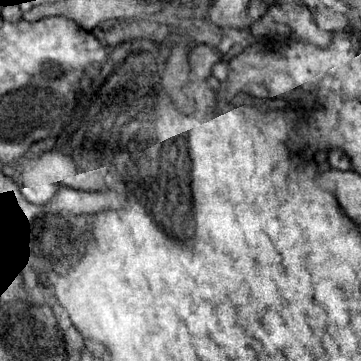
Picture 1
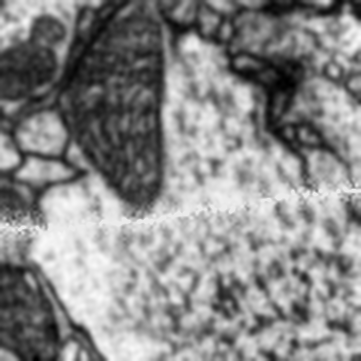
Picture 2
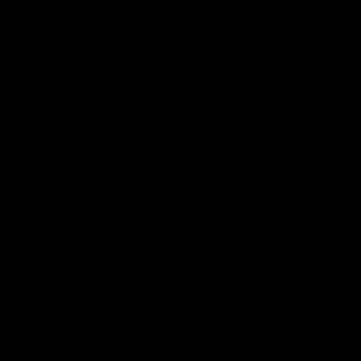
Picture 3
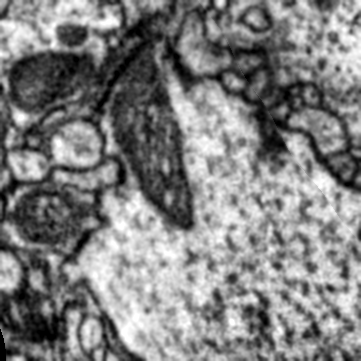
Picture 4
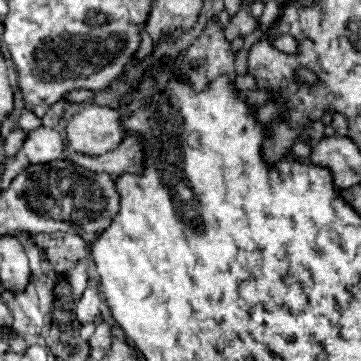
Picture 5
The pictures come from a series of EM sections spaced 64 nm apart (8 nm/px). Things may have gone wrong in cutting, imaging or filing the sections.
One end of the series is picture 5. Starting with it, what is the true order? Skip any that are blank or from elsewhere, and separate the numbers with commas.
5, 4, 1, 2

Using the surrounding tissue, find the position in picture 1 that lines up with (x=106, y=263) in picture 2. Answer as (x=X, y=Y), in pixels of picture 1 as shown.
(x=124, y=294)

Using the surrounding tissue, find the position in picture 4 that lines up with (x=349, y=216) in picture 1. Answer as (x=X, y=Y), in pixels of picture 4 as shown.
(x=324, y=153)

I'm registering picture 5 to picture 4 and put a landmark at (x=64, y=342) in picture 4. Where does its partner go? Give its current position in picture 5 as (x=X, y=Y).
(x=58, y=322)

